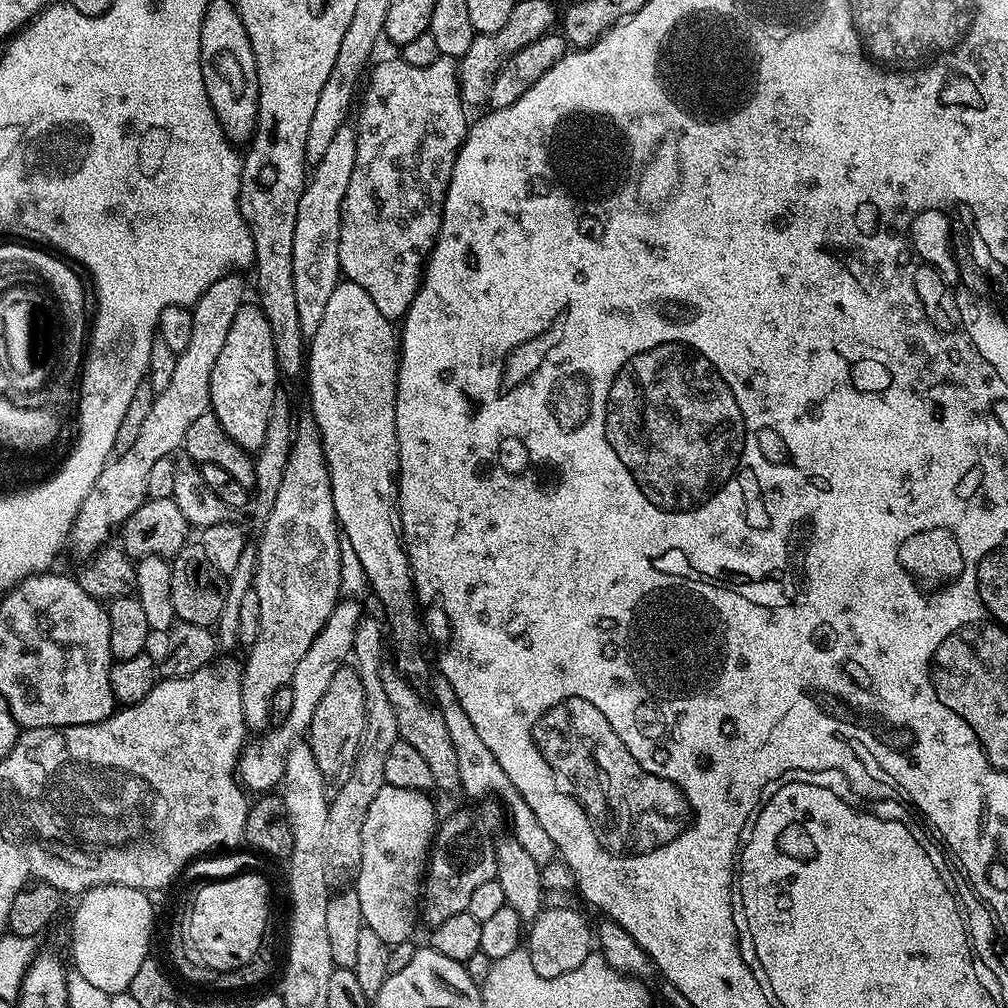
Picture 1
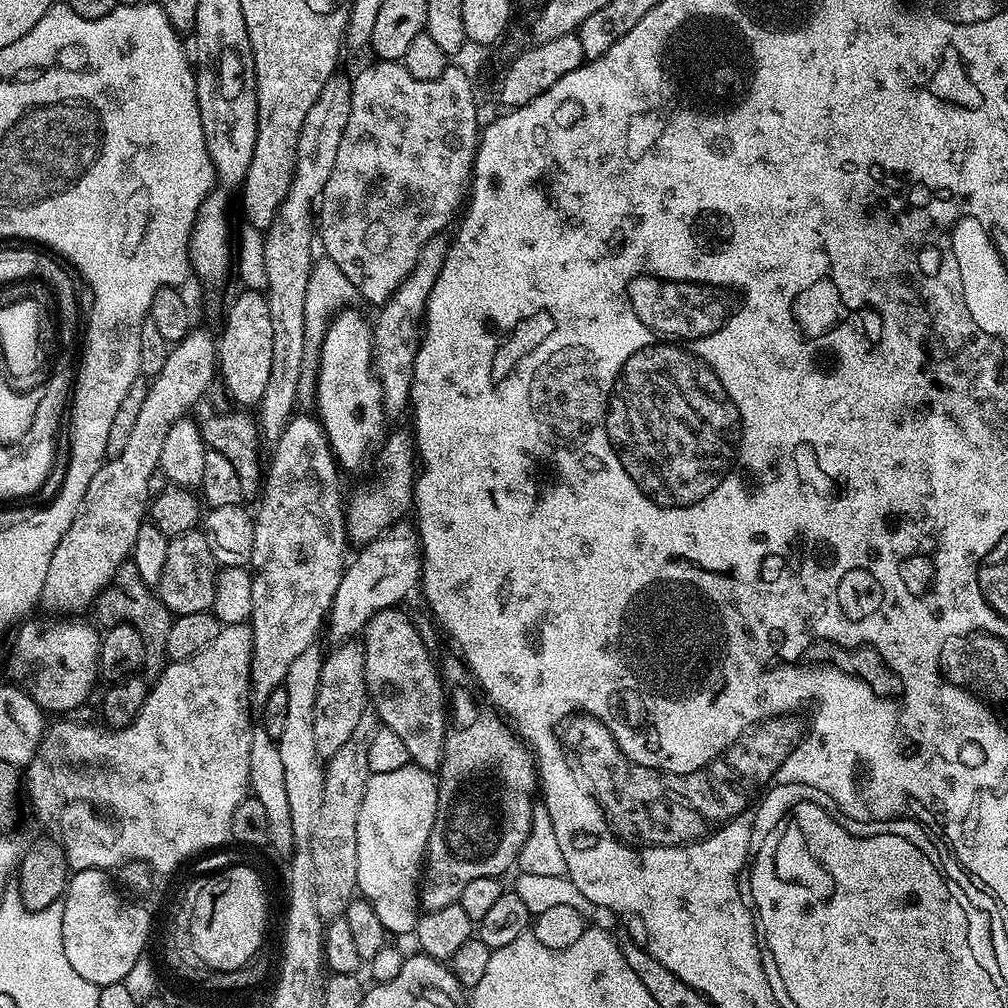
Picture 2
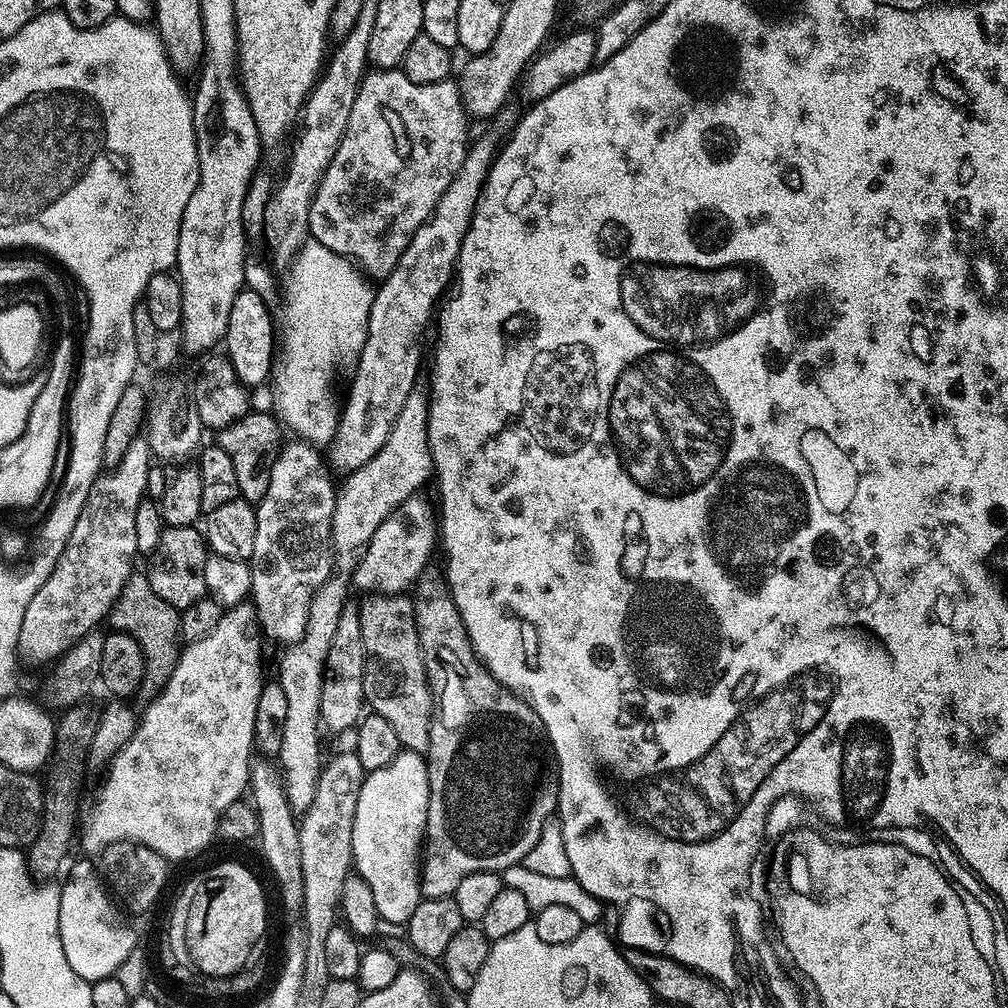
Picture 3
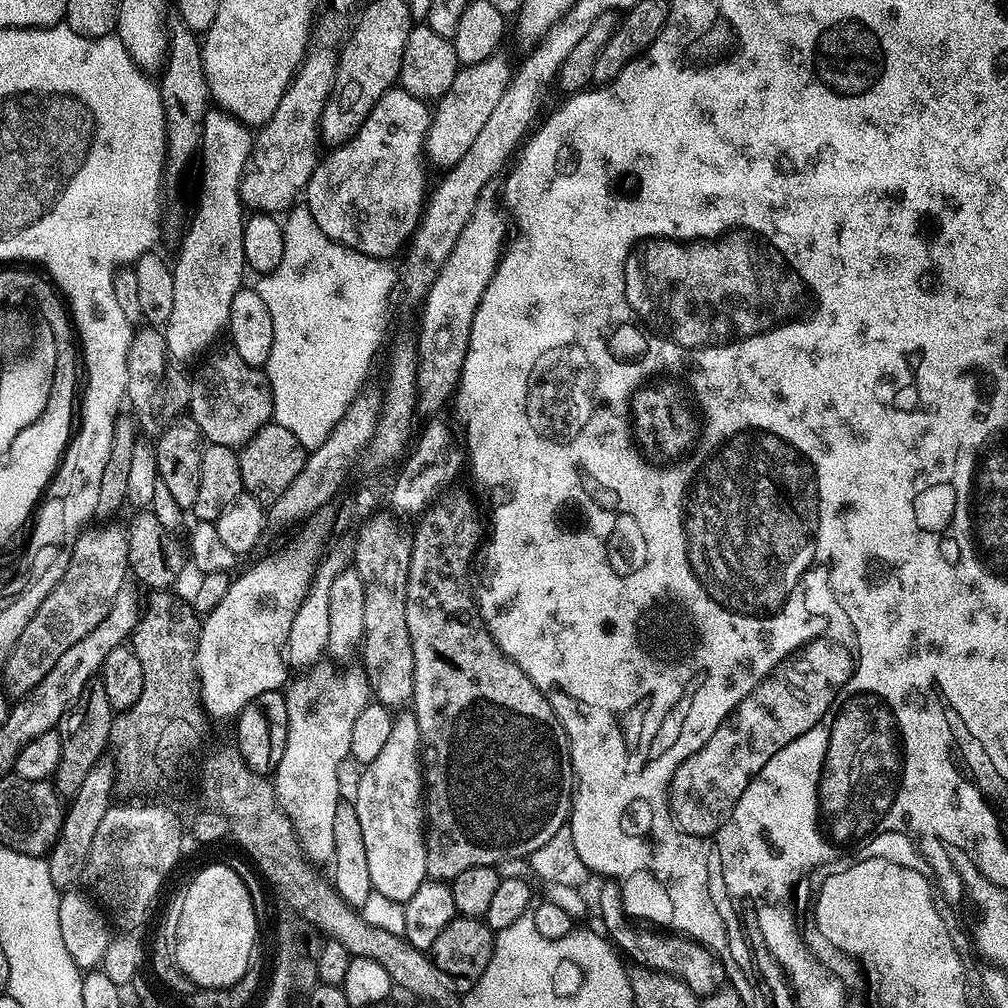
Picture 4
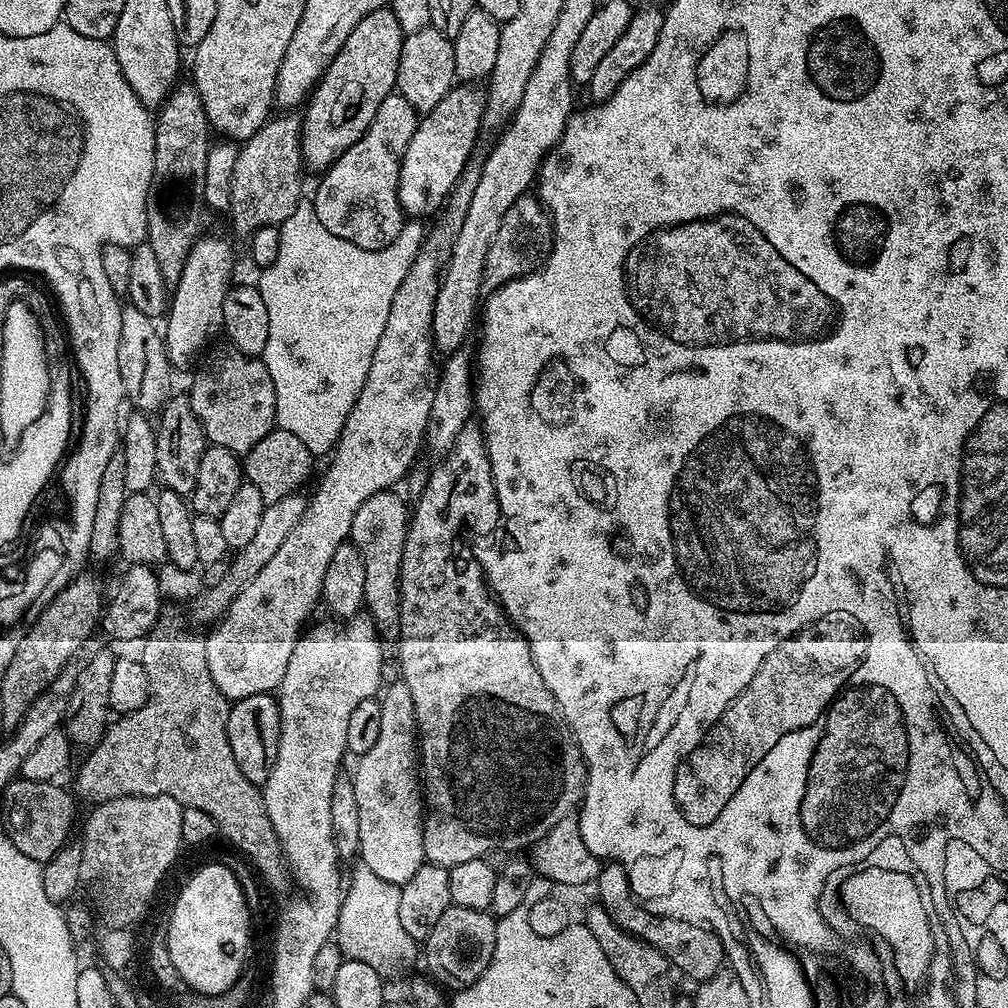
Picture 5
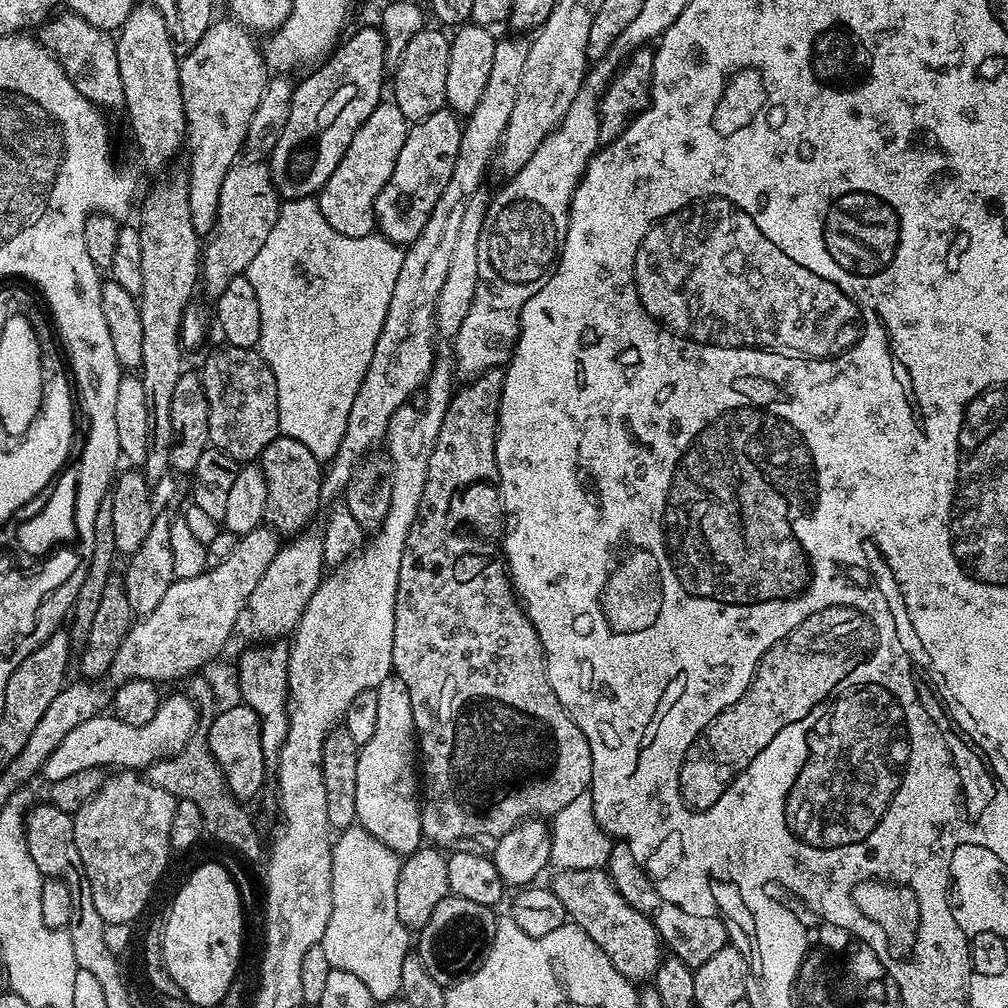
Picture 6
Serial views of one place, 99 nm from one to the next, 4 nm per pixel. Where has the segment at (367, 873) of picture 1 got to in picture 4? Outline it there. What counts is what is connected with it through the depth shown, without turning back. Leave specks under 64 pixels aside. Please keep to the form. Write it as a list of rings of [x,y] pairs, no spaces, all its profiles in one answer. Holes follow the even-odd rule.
[[[404,712],[396,719],[393,719],[392,729],[390,730],[390,739],[386,741],[386,747],[378,753],[378,758],[374,758],[374,762],[363,765],[360,781],[356,784],[356,797],[354,803],[356,813],[358,814],[358,823],[362,826],[362,842],[366,842],[366,866],[370,866],[370,882],[375,892],[385,895],[386,898],[397,901],[406,901],[414,894],[414,890],[418,890],[418,886],[422,886],[422,882],[426,879],[428,871],[426,870],[426,846],[424,845],[424,837],[426,835],[426,804],[422,797],[425,795],[424,778],[422,775],[422,749],[420,747],[420,731],[418,730],[418,722],[415,713]]]

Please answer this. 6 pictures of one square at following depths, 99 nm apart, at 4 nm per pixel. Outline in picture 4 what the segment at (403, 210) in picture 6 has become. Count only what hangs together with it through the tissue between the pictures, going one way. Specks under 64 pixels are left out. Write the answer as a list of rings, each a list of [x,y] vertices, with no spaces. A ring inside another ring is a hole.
[[[503,54],[486,58],[477,64],[465,64],[454,78],[450,90],[435,101],[432,125],[429,128],[428,156],[438,164],[451,166],[470,150],[475,136],[490,119],[492,111],[498,107],[498,101],[506,86],[512,81],[513,61],[508,61]]]

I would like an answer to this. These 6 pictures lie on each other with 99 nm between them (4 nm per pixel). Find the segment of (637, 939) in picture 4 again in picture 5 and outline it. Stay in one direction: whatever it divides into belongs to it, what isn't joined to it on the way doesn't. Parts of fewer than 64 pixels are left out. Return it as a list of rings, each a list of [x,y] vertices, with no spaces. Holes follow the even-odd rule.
[[[615,862],[605,863],[594,881],[594,888],[600,895],[599,907],[608,911],[610,918],[614,918],[614,922],[623,932],[637,936],[639,940],[645,940],[647,944],[657,948],[681,977],[689,976],[690,979],[696,980],[695,982],[703,982],[725,967],[724,947],[714,932],[700,924],[691,924],[685,920],[670,920],[667,916],[649,912],[632,893],[628,871],[622,865]]]

